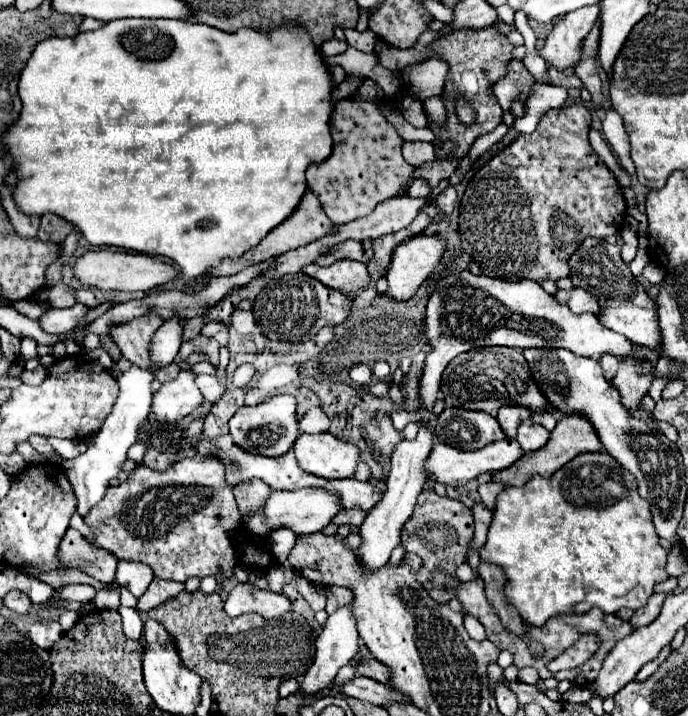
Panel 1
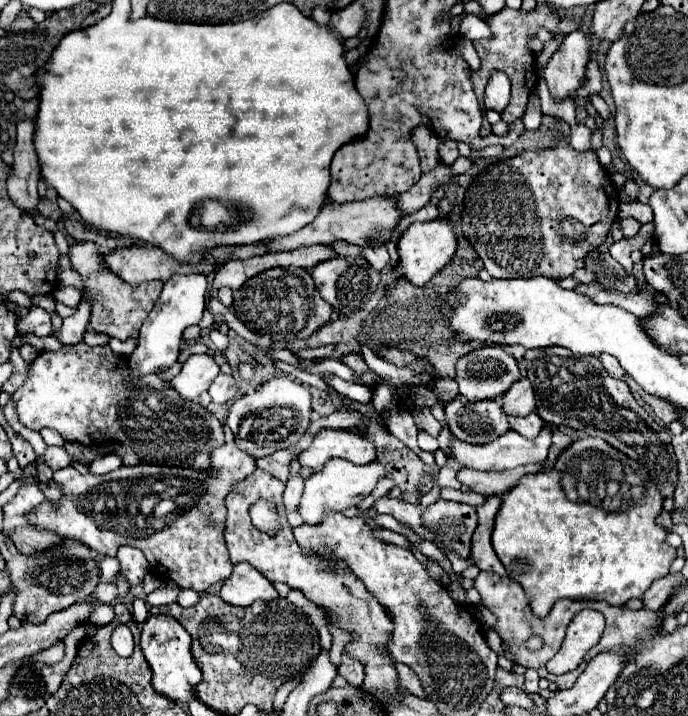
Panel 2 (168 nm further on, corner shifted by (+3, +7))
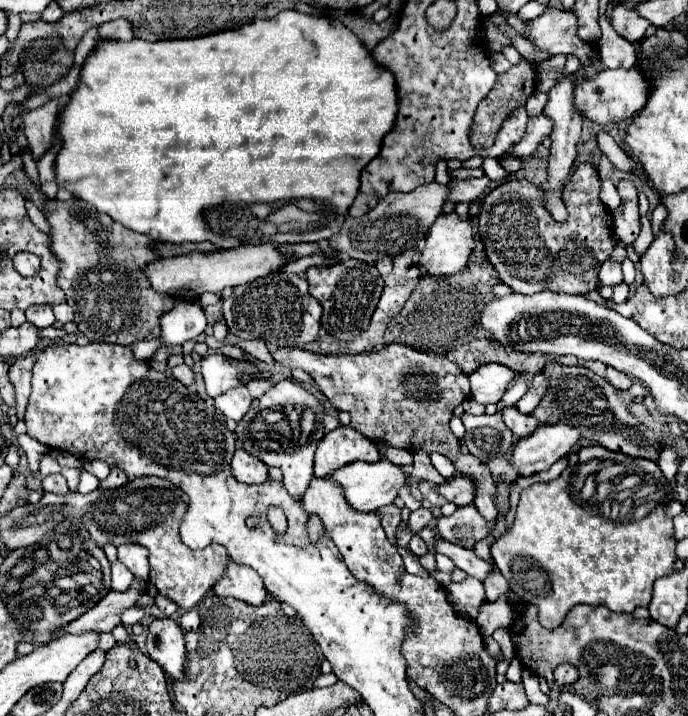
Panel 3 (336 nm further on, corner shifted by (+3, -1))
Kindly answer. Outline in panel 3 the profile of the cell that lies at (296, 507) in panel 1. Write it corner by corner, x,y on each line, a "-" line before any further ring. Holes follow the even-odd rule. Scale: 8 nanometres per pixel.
380,458
378,462
370,464
370,462
352,462
340,470
336,470
330,478
334,478
346,494
346,500
352,502
352,508
360,510
360,512
374,512
382,506
394,504
398,490
406,484
406,474
400,466
392,464
388,458

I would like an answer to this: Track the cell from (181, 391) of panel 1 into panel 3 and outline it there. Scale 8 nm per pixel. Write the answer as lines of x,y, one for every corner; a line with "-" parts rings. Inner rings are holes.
212,354
212,356
204,356
202,358
202,376
204,376
204,384
206,384
206,392
210,394
210,398
216,398
224,392
228,392
230,388
236,388
240,384
244,384
244,378
256,378
260,372
238,372
232,364
228,356
222,354

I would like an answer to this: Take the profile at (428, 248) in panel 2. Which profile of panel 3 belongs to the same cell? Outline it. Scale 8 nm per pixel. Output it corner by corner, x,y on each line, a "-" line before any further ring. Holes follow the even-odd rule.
456,212
440,214
432,232
426,236
426,248
418,266
430,276
448,276
460,272
474,252
474,228

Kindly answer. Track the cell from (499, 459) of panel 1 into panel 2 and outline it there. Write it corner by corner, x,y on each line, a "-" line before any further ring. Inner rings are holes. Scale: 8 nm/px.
546,426
544,432
540,432
540,436
536,440
528,440
514,430
500,434
498,438
494,438
488,444
468,444
468,442
456,440
450,446
450,458
454,458
462,468
474,468
474,470
508,470
508,468
516,468
516,466
524,466
524,464
536,464
536,462
542,462
548,454
548,448
552,444
550,430
552,428

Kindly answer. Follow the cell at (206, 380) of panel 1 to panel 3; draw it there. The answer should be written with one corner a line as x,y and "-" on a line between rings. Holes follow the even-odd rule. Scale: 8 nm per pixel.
240,386
240,388
234,388
234,390
228,390
226,394
218,396
214,400
214,406
228,418
232,420
242,420
244,414
250,410
250,402
252,402
252,396
248,392
246,386

